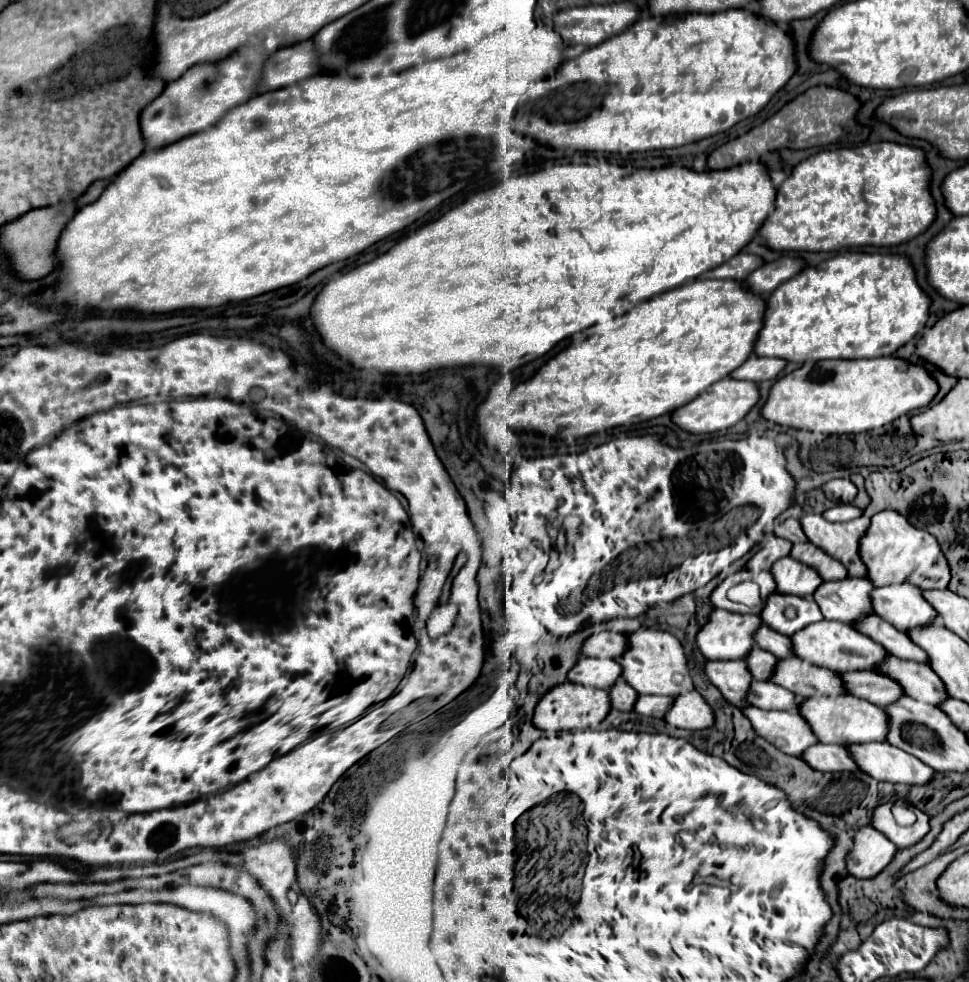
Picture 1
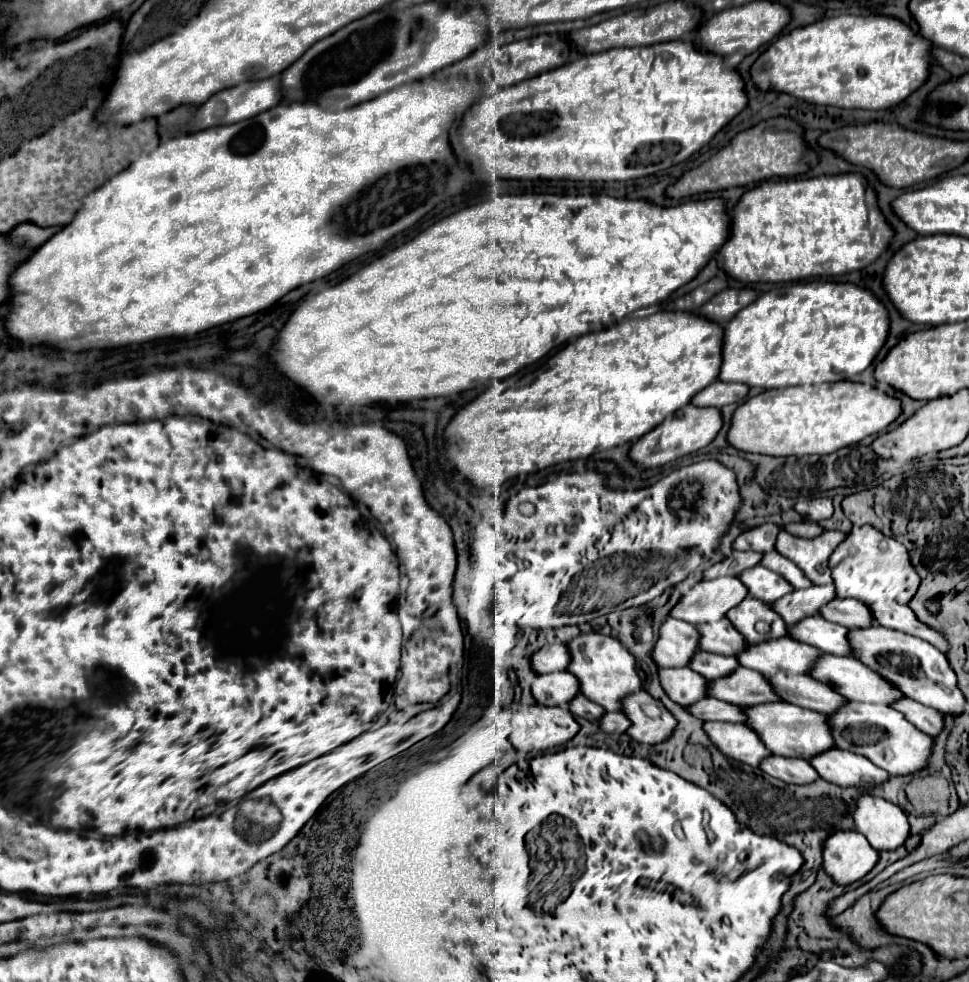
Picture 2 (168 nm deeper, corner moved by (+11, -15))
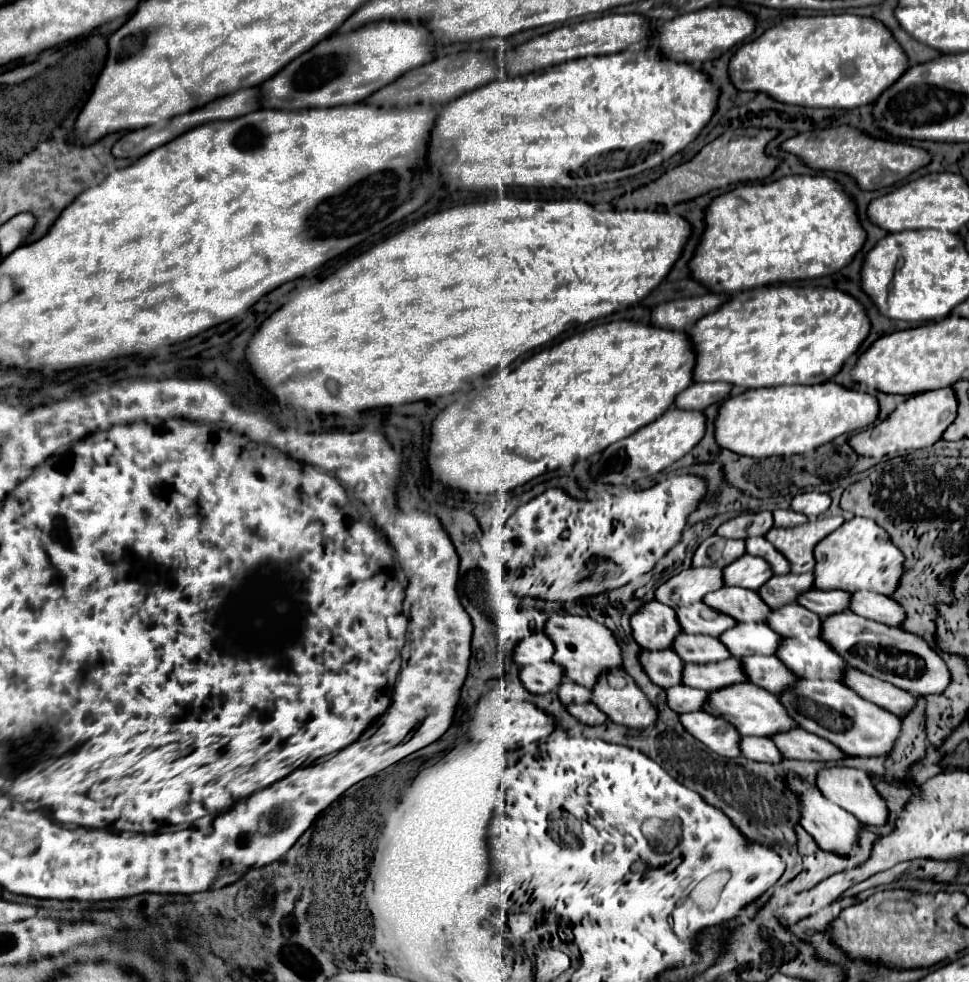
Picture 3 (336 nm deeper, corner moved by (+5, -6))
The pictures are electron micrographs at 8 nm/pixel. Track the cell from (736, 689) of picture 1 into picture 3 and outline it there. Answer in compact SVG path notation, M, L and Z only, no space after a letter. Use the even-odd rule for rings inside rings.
M671 649L641 651L639 663L643 663L643 671L647 673L647 677L663 689L681 683L683 661L677 655L673 655Z

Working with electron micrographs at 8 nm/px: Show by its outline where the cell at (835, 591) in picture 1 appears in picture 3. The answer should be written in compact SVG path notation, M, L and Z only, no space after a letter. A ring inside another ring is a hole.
M773 575L757 593L771 609L777 609L793 603L801 593L813 589L813 579L813 575Z

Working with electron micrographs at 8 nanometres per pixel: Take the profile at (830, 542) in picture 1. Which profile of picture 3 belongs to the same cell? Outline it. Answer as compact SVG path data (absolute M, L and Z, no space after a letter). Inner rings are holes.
M843 517L813 519L789 529L773 527L765 539L791 563L791 573L811 573L815 567L813 547L843 523Z

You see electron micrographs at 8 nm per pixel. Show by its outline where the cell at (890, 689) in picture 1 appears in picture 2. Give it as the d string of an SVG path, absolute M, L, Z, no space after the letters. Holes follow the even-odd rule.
M775 674L769 676L769 682L785 702L801 708L833 714L837 708L847 704L845 696L835 692L835 688L829 688L829 684L819 682L811 676Z

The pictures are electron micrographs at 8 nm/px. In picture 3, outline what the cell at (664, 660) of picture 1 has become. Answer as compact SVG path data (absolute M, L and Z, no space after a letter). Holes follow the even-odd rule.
M557 613L557 615L549 617L549 621L543 627L543 633L555 645L553 661L559 663L563 667L563 675L567 679L575 681L577 685L593 689L601 671L607 671L611 667L621 667L621 649L615 641L613 633L605 625L601 625L589 617Z

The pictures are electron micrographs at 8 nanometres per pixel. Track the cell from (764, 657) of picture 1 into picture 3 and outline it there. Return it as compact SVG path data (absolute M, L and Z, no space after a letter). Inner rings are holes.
M679 633L671 649L685 663L711 663L711 661L723 661L731 657L727 647L717 637L707 637L707 635Z

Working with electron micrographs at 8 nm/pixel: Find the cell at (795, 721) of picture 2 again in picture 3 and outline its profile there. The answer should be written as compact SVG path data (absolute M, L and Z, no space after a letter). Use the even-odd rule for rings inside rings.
M735 683L731 687L723 687L723 691L711 691L711 699L707 701L707 707L703 711L727 719L739 735L761 735L761 737L771 737L781 731L789 731L797 727L797 723L787 715L785 707L779 705L777 697L771 695L769 691L763 691L763 687L755 687L753 683Z

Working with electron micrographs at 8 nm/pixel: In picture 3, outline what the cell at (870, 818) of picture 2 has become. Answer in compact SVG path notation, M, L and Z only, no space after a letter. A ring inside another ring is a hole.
M825 767L819 771L815 785L827 799L853 813L861 823L883 825L887 821L887 803L879 797L865 771Z

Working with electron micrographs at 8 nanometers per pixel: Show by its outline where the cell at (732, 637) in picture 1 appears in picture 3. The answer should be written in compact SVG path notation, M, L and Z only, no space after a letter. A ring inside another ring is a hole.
M651 599L643 603L643 607L631 615L633 639L641 645L641 649L669 649L677 633L681 633L675 611L669 605Z

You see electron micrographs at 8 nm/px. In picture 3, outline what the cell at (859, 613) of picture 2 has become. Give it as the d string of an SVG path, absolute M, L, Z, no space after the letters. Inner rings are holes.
M811 589L805 591L805 595L799 595L799 603L807 607L809 611L817 613L819 617L835 615L839 611L847 611L851 595L847 591L821 591L821 589Z

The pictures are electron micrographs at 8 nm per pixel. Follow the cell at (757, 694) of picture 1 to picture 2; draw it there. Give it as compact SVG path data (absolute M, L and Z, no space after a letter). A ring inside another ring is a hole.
M705 698L705 700L699 700L697 704L689 706L687 708L693 716L701 718L701 720L723 720L723 722L747 722L745 718L745 708L737 706L737 704L729 704L729 702L723 702L723 700L717 700L717 698Z

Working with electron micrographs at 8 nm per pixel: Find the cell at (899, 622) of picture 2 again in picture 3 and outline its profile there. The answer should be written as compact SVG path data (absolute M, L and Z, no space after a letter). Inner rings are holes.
M855 591L851 593L849 611L855 615L861 615L865 619L897 627L905 619L905 611L899 603L895 603L891 597L871 593L871 591Z

